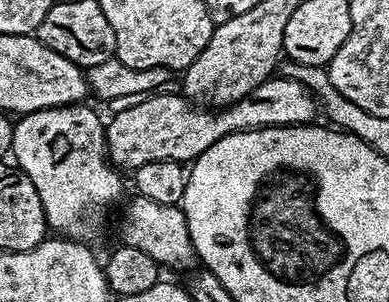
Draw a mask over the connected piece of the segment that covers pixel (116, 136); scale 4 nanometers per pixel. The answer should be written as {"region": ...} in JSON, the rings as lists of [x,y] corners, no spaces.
{"region":[[[271,77],[265,79],[248,97],[236,101],[232,105],[221,109],[207,109],[190,102],[185,95],[164,95],[154,93],[149,97],[139,98],[131,102],[131,107],[115,113],[105,124],[106,154],[111,163],[119,169],[133,169],[140,165],[148,165],[148,161],[164,161],[171,159],[177,163],[186,165],[204,154],[216,141],[220,141],[225,135],[231,135],[237,131],[251,131],[254,127],[300,127],[315,122],[314,114],[319,114],[320,107],[315,96],[309,89],[294,79],[285,77]]]}

